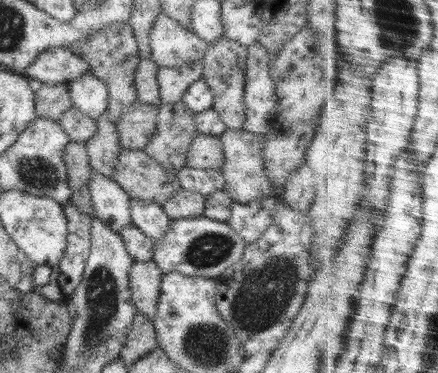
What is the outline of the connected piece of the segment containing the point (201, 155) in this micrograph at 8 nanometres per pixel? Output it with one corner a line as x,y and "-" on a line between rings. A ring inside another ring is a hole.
200,134
189,146
186,167
201,170
221,170
224,154
219,137

